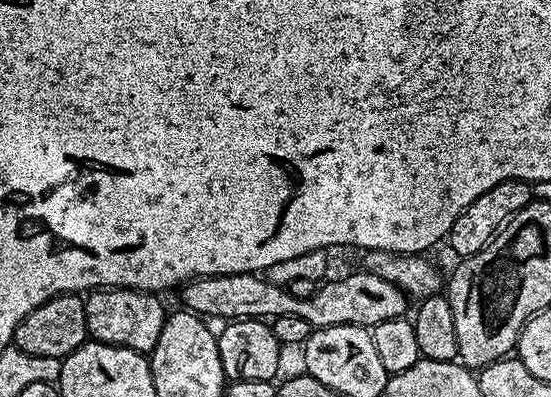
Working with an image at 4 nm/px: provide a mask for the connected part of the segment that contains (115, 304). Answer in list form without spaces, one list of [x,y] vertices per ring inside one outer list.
[[[101,288],[92,291],[83,302],[88,337],[101,344],[121,346],[144,354],[151,353],[157,346],[157,338],[161,338],[161,330],[169,315],[168,309],[163,309],[163,304],[159,300],[162,299],[156,293],[138,292],[135,288]]]

